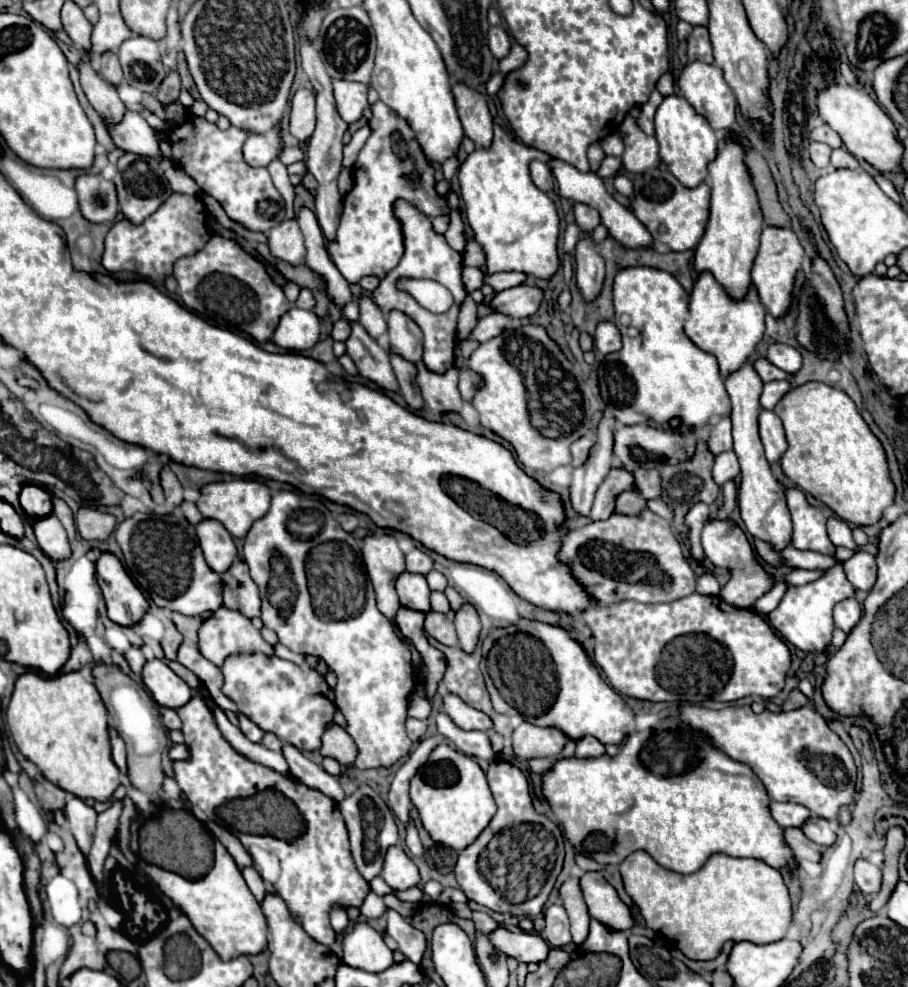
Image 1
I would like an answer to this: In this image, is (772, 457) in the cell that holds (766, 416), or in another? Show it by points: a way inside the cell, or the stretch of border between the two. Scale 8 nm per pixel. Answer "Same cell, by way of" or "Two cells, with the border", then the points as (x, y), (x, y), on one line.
Same cell, by way of (765, 433)

